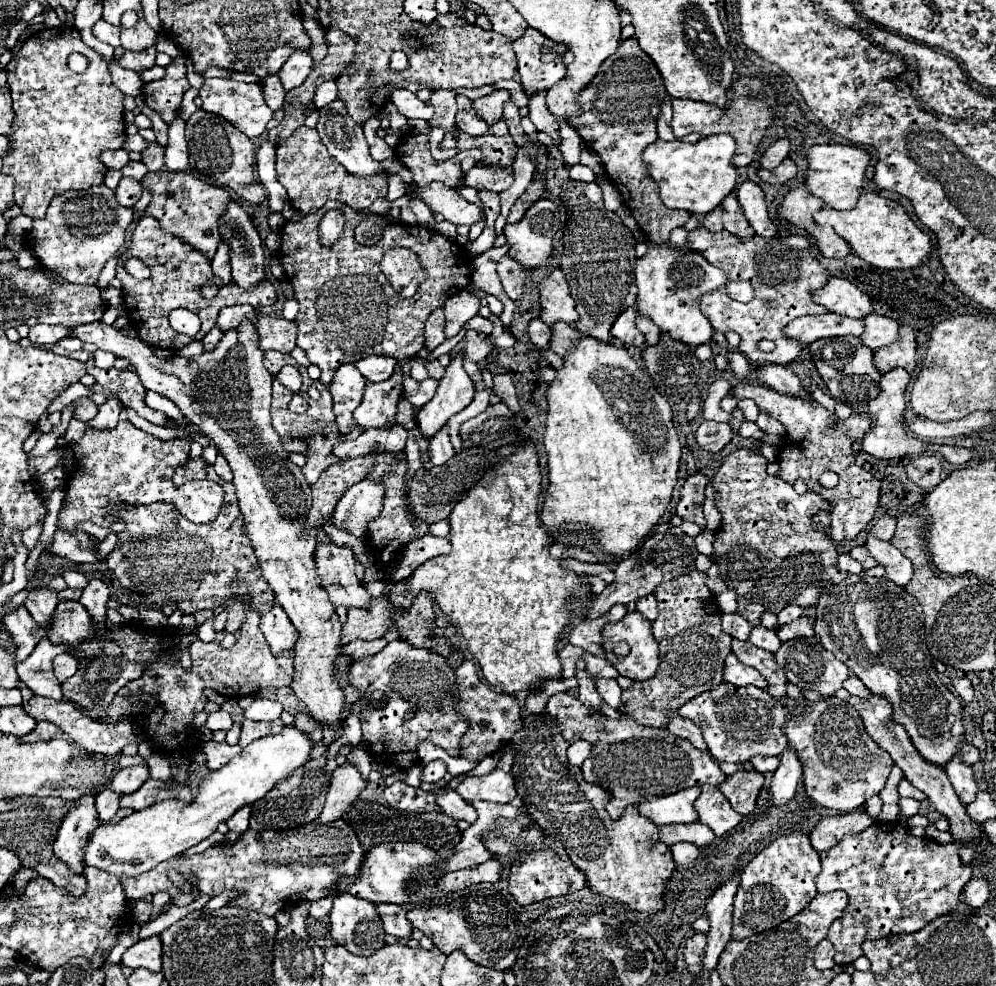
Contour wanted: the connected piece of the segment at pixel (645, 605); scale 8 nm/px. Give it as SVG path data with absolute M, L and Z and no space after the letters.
M649 594L649 596L645 596L645 598L639 598L637 600L637 610L647 618L647 620L655 620L657 618L657 602L655 602L655 596L653 594Z

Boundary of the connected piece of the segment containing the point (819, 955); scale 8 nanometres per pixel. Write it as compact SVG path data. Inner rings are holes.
M829 940L819 942L819 946L815 948L815 966L817 966L817 970L833 968L833 966L835 966L833 956L835 956L835 948L833 948L833 944L831 944Z

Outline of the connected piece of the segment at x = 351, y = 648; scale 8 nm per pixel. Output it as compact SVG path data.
M377 638L377 640L371 640L371 642L365 642L365 640L355 640L355 642L349 642L347 646L343 646L341 654L345 656L351 656L351 658L367 658L367 656L373 656L377 652L381 652L385 648L387 640L385 638Z

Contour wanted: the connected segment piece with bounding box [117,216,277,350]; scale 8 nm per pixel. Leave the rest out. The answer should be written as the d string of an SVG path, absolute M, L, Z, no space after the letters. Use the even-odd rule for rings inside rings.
M149 216L139 218L137 228L133 232L133 246L131 246L131 250L127 250L119 258L117 278L123 284L123 304L127 308L129 322L133 324L133 328L137 330L139 338L145 344L149 344L153 348L181 350L191 340L197 340L197 336L205 336L215 326L215 316L219 314L219 310L223 306L247 303L258 308L277 302L277 290L265 278L261 280L261 286L255 286L253 290L237 290L237 284L229 282L229 284L221 286L221 292L215 300L201 298L201 286L207 280L217 282L217 276L211 270L211 260L203 258L203 262L197 264L197 256L205 256L205 254L201 254L199 250L191 250L191 246L185 246L185 242L181 242L181 238L173 238L173 234L163 234L161 226L157 226L155 218L149 218ZM131 256L143 260L151 268L151 278L135 280L133 276L129 276L125 272L125 260L131 258ZM179 306L189 306L189 310L193 314L197 314L199 320L201 320L201 330L193 338L185 336L185 334L179 334L169 326L167 316L173 308L179 308Z

